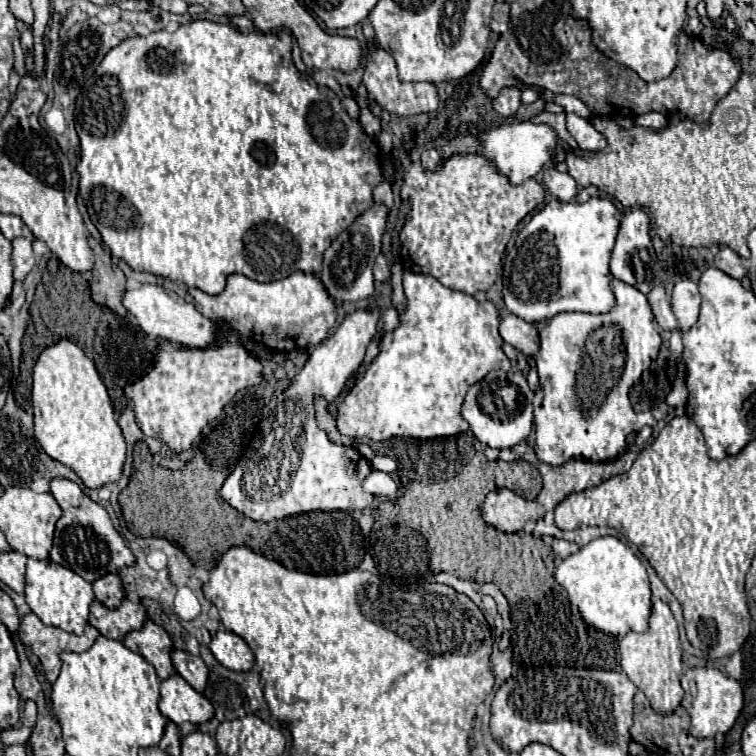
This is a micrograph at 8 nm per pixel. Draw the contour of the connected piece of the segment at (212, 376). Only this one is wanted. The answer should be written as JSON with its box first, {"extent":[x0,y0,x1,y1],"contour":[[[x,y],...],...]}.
{"extent":[125,333,261,453],"contour":[[[229,333],[207,349],[175,349],[169,341],[161,343],[157,361],[137,383],[125,387],[125,395],[135,403],[137,425],[147,437],[157,437],[179,453],[191,447],[203,427],[213,421],[237,391],[261,383],[261,363],[251,357]]]}

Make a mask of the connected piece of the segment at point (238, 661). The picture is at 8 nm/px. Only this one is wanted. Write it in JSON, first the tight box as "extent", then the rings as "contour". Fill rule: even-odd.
{"extent":[209,629,255,671],"contour":[[[223,629],[217,631],[209,649],[215,655],[215,659],[231,671],[251,671],[251,667],[255,665],[253,651],[235,633],[229,633]]]}

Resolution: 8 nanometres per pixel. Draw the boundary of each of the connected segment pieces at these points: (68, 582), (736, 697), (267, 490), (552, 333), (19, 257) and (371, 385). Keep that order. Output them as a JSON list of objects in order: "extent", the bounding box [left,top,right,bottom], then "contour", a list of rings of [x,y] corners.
[{"extent":[25,559,95,633],"contour":[[[49,559],[27,561],[27,585],[25,585],[25,597],[31,611],[45,623],[59,627],[67,633],[83,633],[83,627],[87,625],[89,607],[95,601],[95,593],[91,589],[91,583],[81,579],[77,573],[65,569],[63,565],[57,565]]]},{"extent":[681,667,743,739],"contour":[[[693,667],[685,671],[681,685],[687,697],[691,695],[689,717],[691,717],[691,733],[695,737],[699,739],[715,737],[719,733],[727,733],[733,727],[739,711],[743,709],[743,689],[739,681],[735,681],[733,677],[727,677],[715,667]]]},{"extent":[221,307,379,521],"contour":[[[379,307],[357,309],[345,315],[345,319],[335,327],[331,337],[327,337],[313,349],[313,353],[309,355],[309,361],[297,373],[297,377],[287,387],[287,391],[281,391],[277,399],[271,399],[263,407],[263,421],[261,421],[259,433],[251,439],[237,467],[233,469],[233,473],[227,477],[227,481],[221,487],[221,497],[233,509],[237,509],[239,513],[255,521],[273,521],[273,519],[283,519],[289,515],[311,513],[311,511],[337,511],[337,509],[355,511],[355,509],[365,509],[371,505],[373,495],[365,493],[361,487],[363,479],[371,473],[369,461],[359,451],[353,451],[345,445],[337,445],[329,441],[325,431],[321,431],[315,423],[313,397],[323,395],[327,401],[331,401],[343,391],[345,381],[363,363],[365,349],[371,343],[373,335],[377,333],[377,323],[379,323]]]},{"extent":[533,278,661,465],"contour":[[[613,278],[611,289],[617,297],[615,307],[605,315],[591,313],[559,313],[539,331],[539,389],[533,399],[535,413],[535,453],[547,465],[561,465],[569,459],[609,461],[625,451],[625,437],[631,431],[639,431],[643,425],[655,427],[659,417],[655,409],[647,413],[635,413],[629,403],[629,389],[641,379],[641,373],[657,359],[661,347],[659,325],[653,317],[647,297],[623,281]]]},{"extent":[11,237,35,281],"contour":[[[17,237],[13,239],[13,253],[11,253],[11,263],[13,263],[13,275],[17,281],[23,281],[27,273],[35,265],[35,255],[31,247],[31,239],[27,237]]]},{"extent":[337,271,511,449],"contour":[[[405,271],[403,287],[407,309],[401,315],[399,327],[383,333],[379,341],[379,355],[355,381],[337,409],[337,429],[355,441],[351,445],[353,449],[359,449],[361,439],[379,443],[389,437],[429,439],[465,433],[469,429],[469,423],[461,417],[461,405],[467,389],[495,369],[511,371],[511,363],[501,349],[503,339],[497,331],[501,321],[499,311],[491,301],[475,301],[467,293],[441,285],[435,277],[411,271]]]}]

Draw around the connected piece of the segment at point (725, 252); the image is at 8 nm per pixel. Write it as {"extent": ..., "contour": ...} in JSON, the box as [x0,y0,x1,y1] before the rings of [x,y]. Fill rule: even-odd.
{"extent":[713,245,745,279],"contour":[[[721,245],[721,247],[719,247],[719,253],[715,255],[713,265],[715,265],[717,269],[721,269],[723,273],[731,275],[733,279],[741,279],[741,277],[745,275],[743,259],[741,259],[735,251],[731,251],[727,245]]]}

